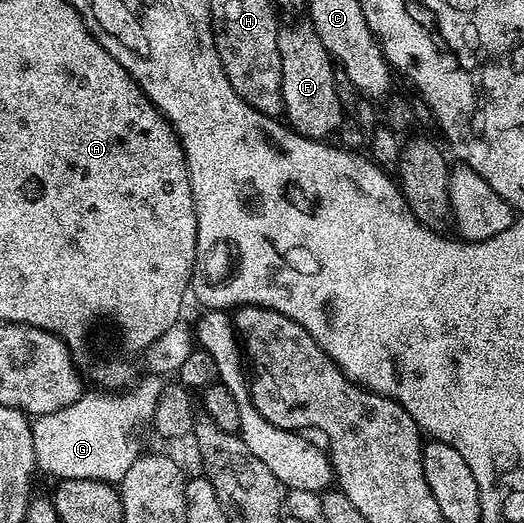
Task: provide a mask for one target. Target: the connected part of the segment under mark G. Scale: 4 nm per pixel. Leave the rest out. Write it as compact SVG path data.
M160 375L146 377L141 388L130 387L116 394L109 390L86 391L71 406L36 417L32 426L38 469L57 480L87 478L119 485L131 464L142 455L141 431L152 421L163 387Z

